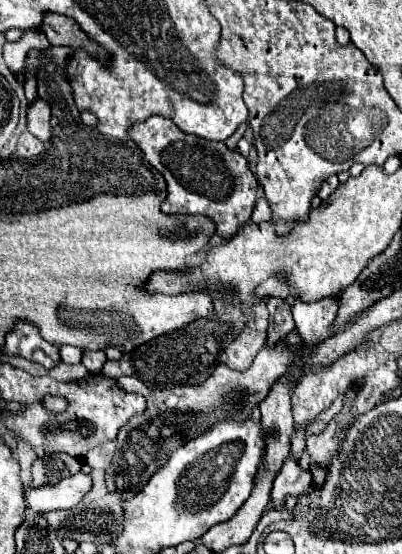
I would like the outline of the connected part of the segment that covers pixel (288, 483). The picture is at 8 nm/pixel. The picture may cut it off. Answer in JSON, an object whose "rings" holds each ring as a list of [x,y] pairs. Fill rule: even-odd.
{"rings":[[[288,457],[278,473],[278,477],[274,479],[274,487],[272,487],[272,507],[282,507],[286,495],[294,495],[300,497],[302,493],[308,491],[312,483],[312,475],[308,469],[302,469],[298,465],[298,461],[294,457]]]}

